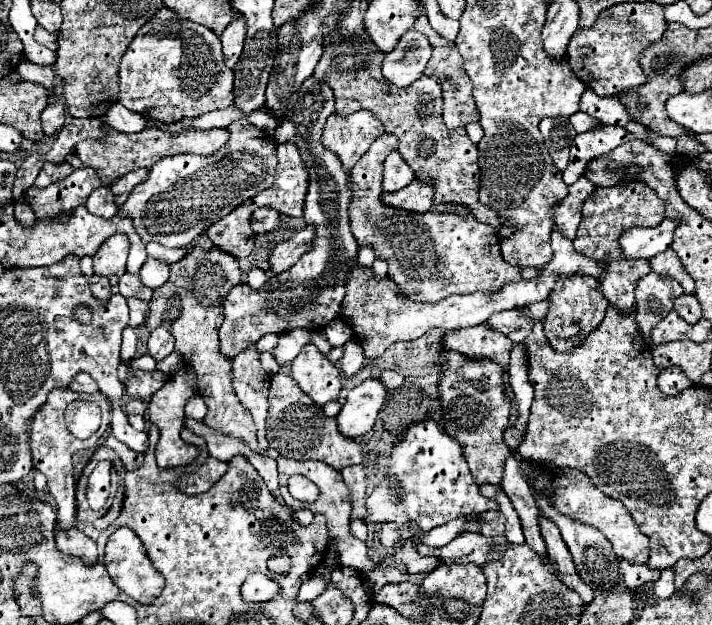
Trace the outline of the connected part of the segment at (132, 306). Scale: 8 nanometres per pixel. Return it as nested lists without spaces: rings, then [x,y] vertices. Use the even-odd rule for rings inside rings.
[[[137,297],[127,299],[127,303],[129,303],[129,313],[131,313],[129,325],[131,325],[131,327],[139,327],[139,325],[145,321],[145,315],[147,315],[149,305],[147,305],[147,301],[141,301],[141,299],[137,299]]]

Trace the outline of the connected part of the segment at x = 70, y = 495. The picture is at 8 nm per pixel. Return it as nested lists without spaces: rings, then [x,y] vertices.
[[[53,389],[47,397],[47,403],[37,411],[37,415],[33,417],[33,425],[31,425],[31,451],[33,451],[33,467],[37,471],[41,471],[47,477],[49,483],[49,493],[55,497],[57,501],[57,525],[61,529],[71,529],[77,521],[75,521],[75,479],[73,479],[73,455],[81,453],[81,451],[89,451],[97,447],[97,441],[105,435],[105,431],[109,429],[109,413],[111,413],[111,401],[103,395],[101,407],[103,407],[103,425],[101,429],[87,441],[77,439],[75,435],[71,435],[71,431],[65,425],[63,419],[63,411],[65,407],[75,401],[75,399],[89,399],[89,395],[85,393],[75,393],[71,389]]]

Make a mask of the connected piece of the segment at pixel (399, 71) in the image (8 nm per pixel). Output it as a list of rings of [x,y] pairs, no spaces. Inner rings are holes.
[[[407,35],[399,41],[393,53],[385,55],[383,77],[397,87],[407,87],[421,77],[421,69],[425,69],[429,57],[429,41],[421,35]]]

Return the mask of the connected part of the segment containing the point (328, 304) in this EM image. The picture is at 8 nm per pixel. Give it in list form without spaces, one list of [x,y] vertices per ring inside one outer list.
[[[309,77],[305,85],[301,85],[299,99],[295,107],[287,113],[287,117],[279,123],[273,133],[275,143],[293,141],[299,147],[299,153],[309,169],[309,193],[305,201],[305,223],[317,225],[317,237],[313,239],[313,247],[305,253],[291,269],[271,275],[265,289],[251,289],[249,285],[237,285],[229,291],[223,307],[225,321],[219,329],[221,353],[229,359],[237,357],[245,347],[255,345],[267,333],[287,333],[293,329],[321,329],[333,319],[339,317],[339,307],[345,295],[347,273],[357,259],[357,241],[349,227],[347,207],[351,201],[349,189],[349,173],[341,169],[341,163],[333,153],[325,153],[321,149],[321,125],[325,125],[327,117],[335,111],[333,91]]]

